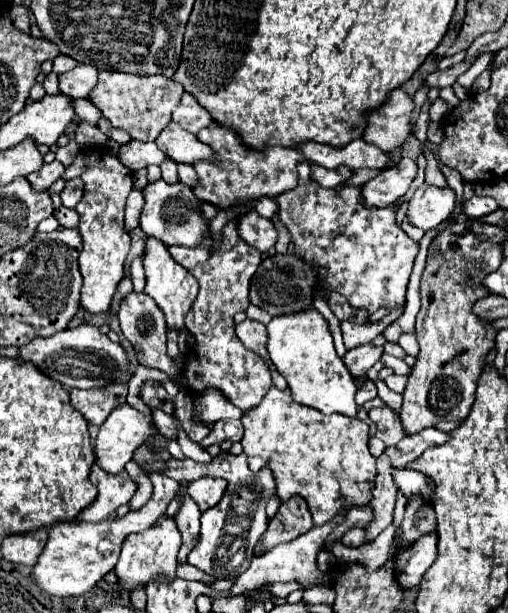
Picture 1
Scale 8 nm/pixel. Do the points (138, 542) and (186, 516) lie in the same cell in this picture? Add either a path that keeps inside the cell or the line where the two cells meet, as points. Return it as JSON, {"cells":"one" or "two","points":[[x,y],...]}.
{"cells":"two","points":[[175,518],[175,521],[177,522],[177,527],[179,528],[179,531],[182,535],[182,545],[179,549],[179,554],[177,557],[178,563]]}

